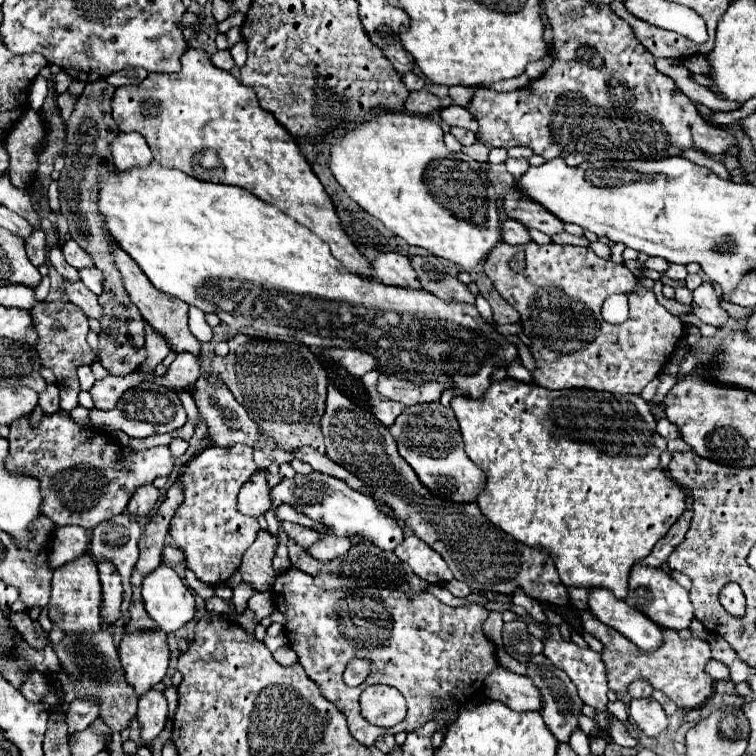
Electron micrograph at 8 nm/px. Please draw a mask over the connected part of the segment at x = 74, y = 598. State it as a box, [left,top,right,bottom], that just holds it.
[49,552,102,632]

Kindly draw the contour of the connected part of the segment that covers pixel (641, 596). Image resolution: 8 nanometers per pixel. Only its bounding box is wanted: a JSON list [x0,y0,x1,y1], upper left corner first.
[625,564,693,630]

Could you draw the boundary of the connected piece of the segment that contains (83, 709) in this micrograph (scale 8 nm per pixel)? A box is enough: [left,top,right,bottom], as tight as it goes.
[65,702,99,736]

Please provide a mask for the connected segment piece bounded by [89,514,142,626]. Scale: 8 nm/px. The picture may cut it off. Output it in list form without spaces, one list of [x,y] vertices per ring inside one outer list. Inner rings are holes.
[[[119,514],[119,516],[113,516],[111,520],[105,520],[93,530],[93,538],[89,546],[89,552],[93,554],[95,562],[105,562],[105,560],[113,562],[117,572],[121,574],[121,580],[125,586],[123,626],[129,624],[129,600],[131,600],[129,576],[139,556],[137,540],[141,533],[139,524],[131,516]]]

